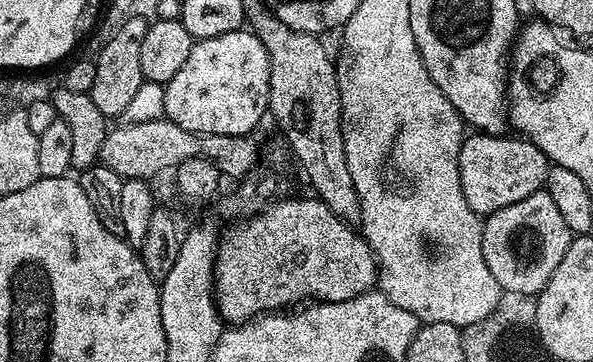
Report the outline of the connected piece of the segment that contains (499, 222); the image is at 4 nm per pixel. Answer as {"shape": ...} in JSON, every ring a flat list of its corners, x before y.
{"shape":[[544,190,488,213,482,226,482,252,495,281,506,293,518,292,521,296,536,297,547,286,555,266,563,262,571,233,567,222,559,215,551,194]]}

